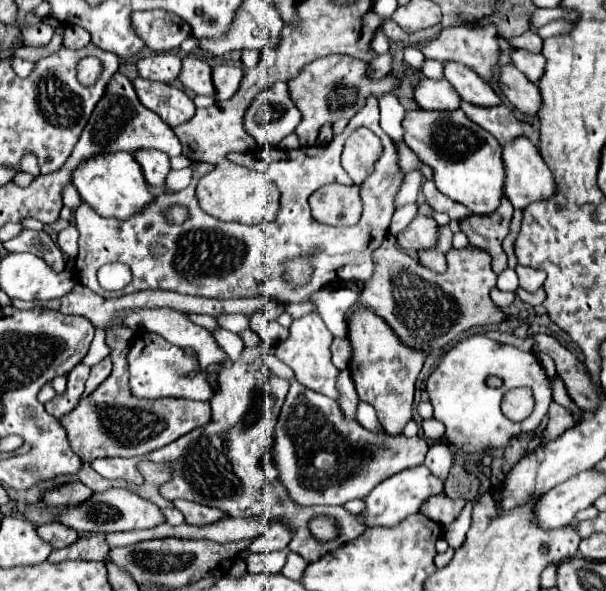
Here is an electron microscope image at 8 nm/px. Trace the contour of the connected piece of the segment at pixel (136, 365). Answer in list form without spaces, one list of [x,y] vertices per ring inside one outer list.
[[[161,335],[155,337],[135,337],[135,343],[129,351],[129,385],[131,391],[141,399],[157,399],[157,397],[185,397],[185,399],[197,399],[197,401],[209,401],[211,399],[211,387],[205,379],[205,371],[189,377],[191,371],[195,371],[199,365],[183,353],[181,347],[173,347],[169,341],[165,341]]]

